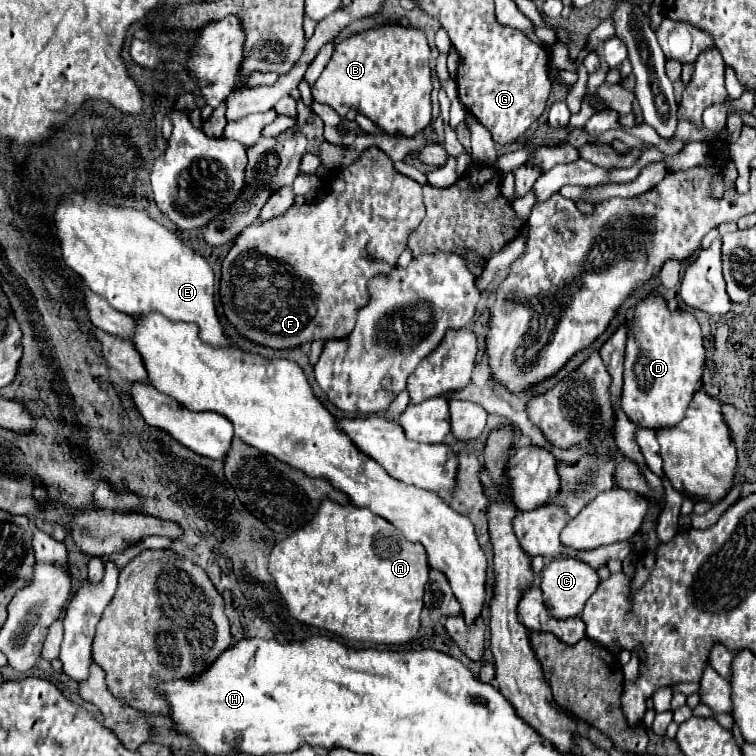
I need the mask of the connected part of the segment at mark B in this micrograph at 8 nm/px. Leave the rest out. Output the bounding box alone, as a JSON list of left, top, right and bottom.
[313,22,431,136]

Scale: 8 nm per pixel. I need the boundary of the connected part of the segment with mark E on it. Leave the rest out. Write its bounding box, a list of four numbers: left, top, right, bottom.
[55,194,237,348]

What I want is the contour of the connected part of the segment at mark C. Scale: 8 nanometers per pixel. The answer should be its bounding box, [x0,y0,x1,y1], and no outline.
[541,558,599,618]

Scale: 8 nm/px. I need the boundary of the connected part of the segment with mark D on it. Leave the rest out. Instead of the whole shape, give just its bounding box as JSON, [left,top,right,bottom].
[623,292,705,430]

